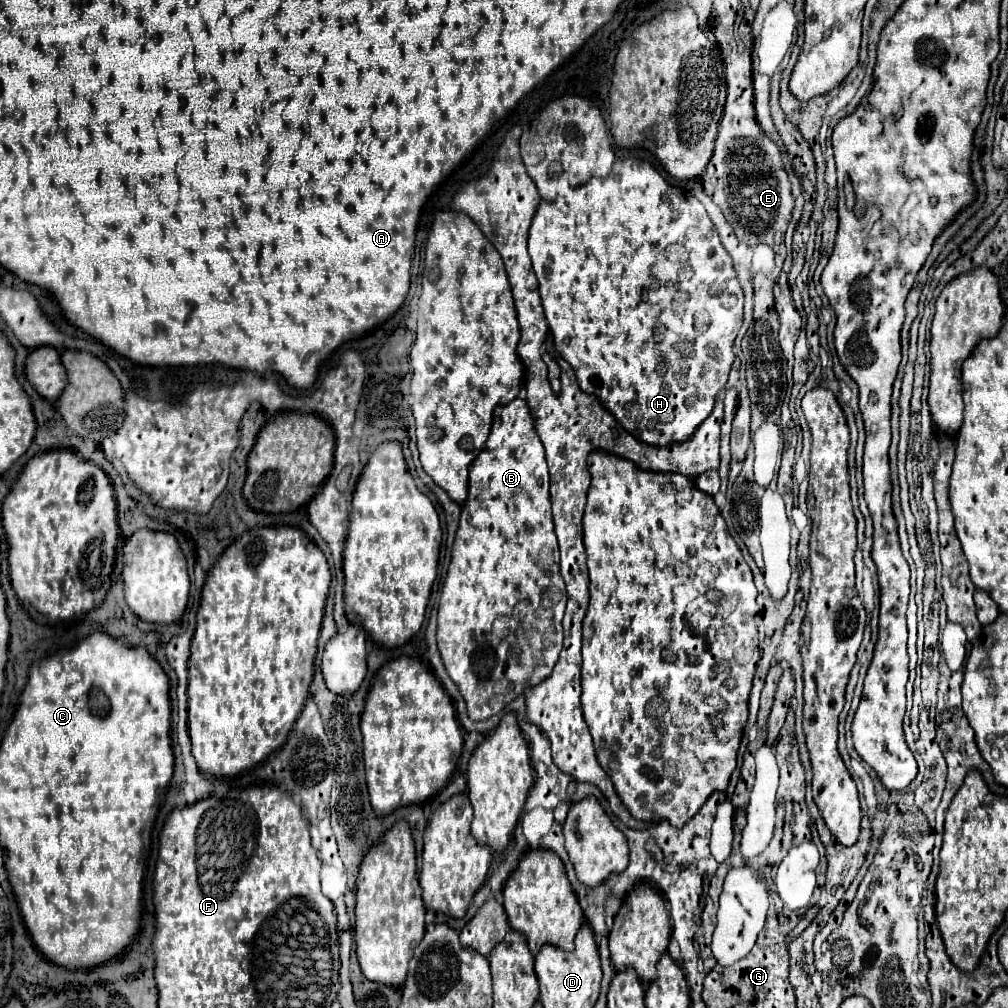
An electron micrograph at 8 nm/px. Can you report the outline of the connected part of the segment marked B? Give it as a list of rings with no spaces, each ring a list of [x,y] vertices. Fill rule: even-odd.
[[[522,399],[510,401],[508,405],[502,407],[500,415],[496,415],[496,417],[498,417],[498,421],[492,423],[484,449],[470,465],[468,499],[462,505],[460,531],[452,545],[452,559],[450,559],[450,567],[448,567],[448,575],[446,575],[446,581],[442,587],[440,607],[438,607],[438,649],[440,649],[448,675],[452,677],[452,681],[458,685],[462,697],[466,699],[468,715],[476,721],[484,721],[484,719],[500,713],[506,703],[510,703],[520,693],[524,693],[528,687],[534,687],[536,683],[540,683],[540,679],[546,679],[550,675],[550,671],[558,659],[560,647],[562,647],[562,617],[564,617],[564,609],[566,609],[566,587],[564,587],[564,581],[562,581],[562,575],[558,569],[560,567],[558,565],[558,543],[556,543],[556,535],[554,535],[554,527],[552,527],[552,511],[550,511],[550,495],[548,495],[548,467],[546,467],[546,459],[544,459],[544,447],[534,431],[534,421],[532,421],[526,401],[522,401]],[[540,611],[548,617],[546,625],[542,619],[542,627],[538,621]]]

